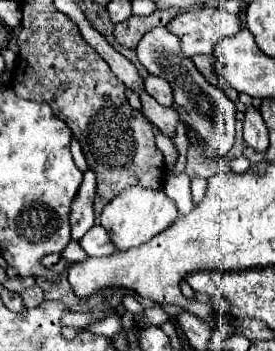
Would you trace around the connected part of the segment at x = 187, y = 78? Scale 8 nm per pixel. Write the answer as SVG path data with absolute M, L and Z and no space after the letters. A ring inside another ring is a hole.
M153 28L141 38L135 52L137 52L139 62L145 66L145 70L149 74L165 78L171 84L175 102L179 106L179 118L183 118L183 122L187 126L191 126L209 144L211 158L221 158L221 156L225 158L235 142L235 112L237 112L237 108L221 90L217 90L213 84L209 84L199 74L195 64L187 56L183 56L179 38L175 34L171 34L167 28Z

